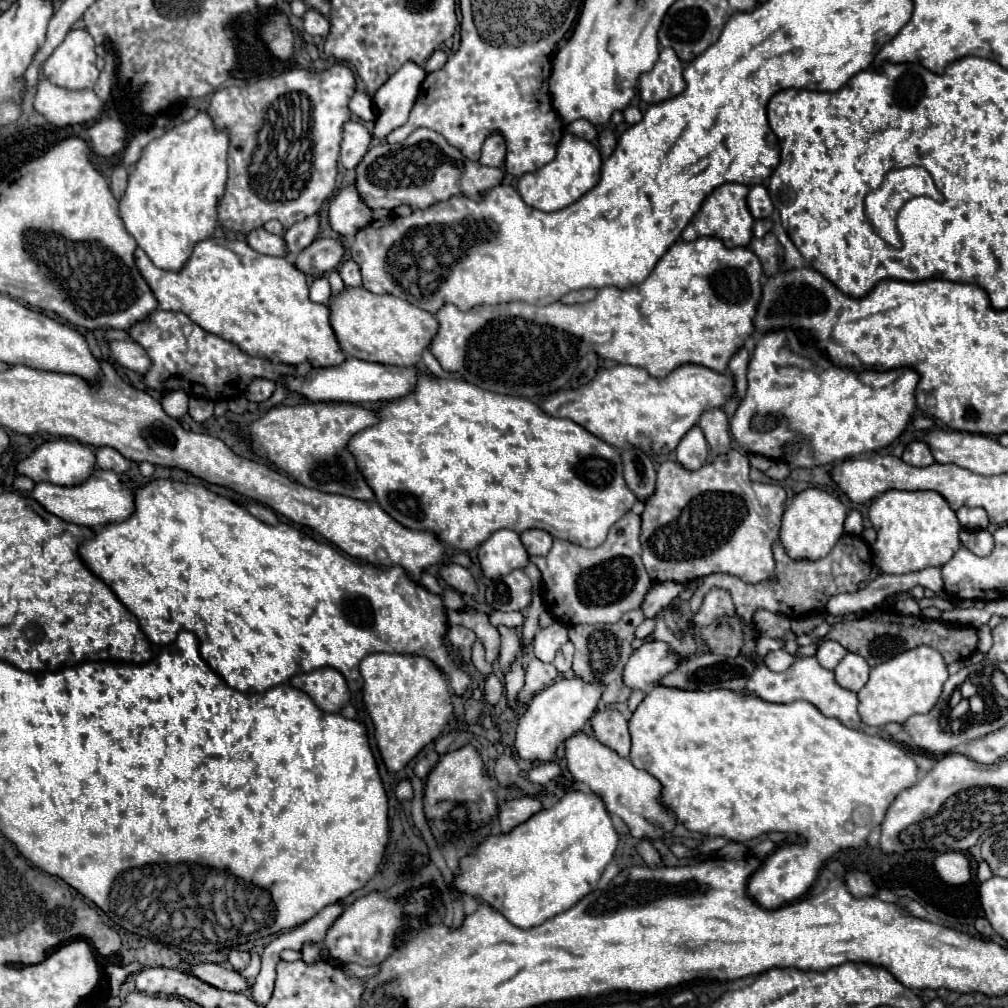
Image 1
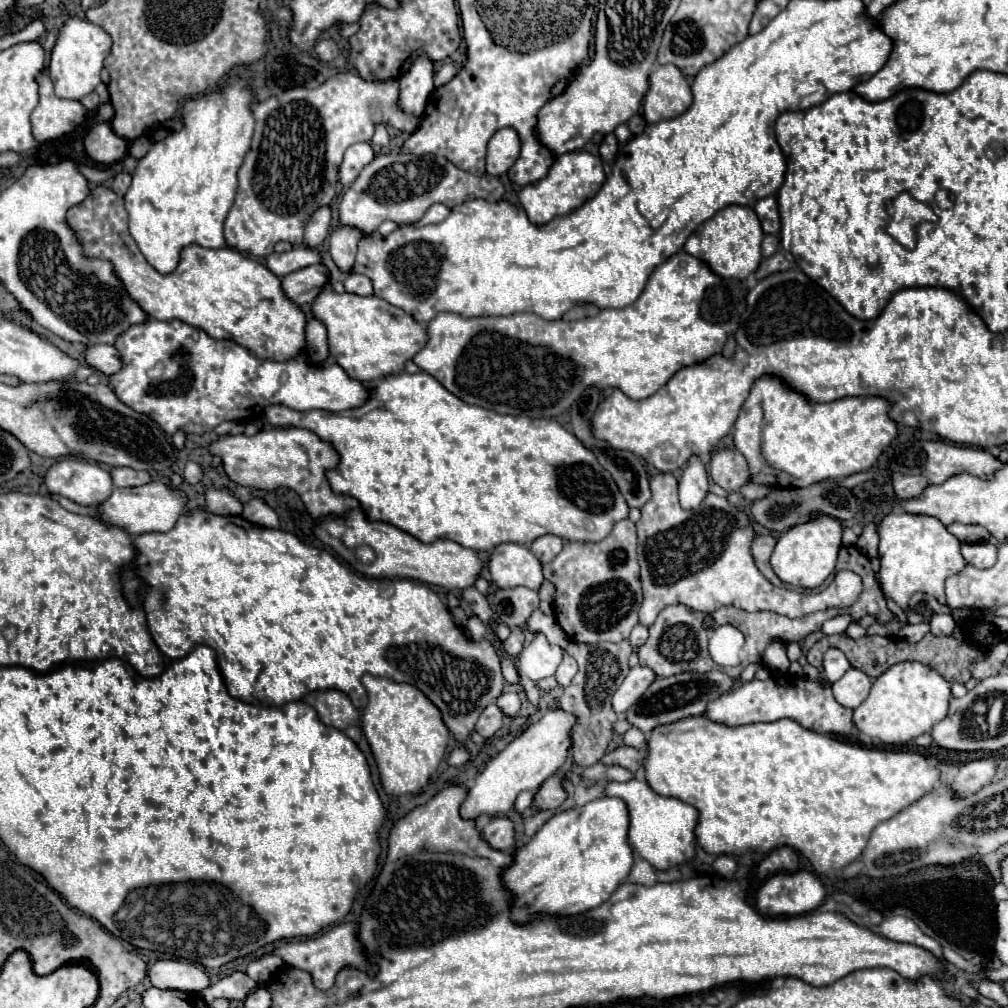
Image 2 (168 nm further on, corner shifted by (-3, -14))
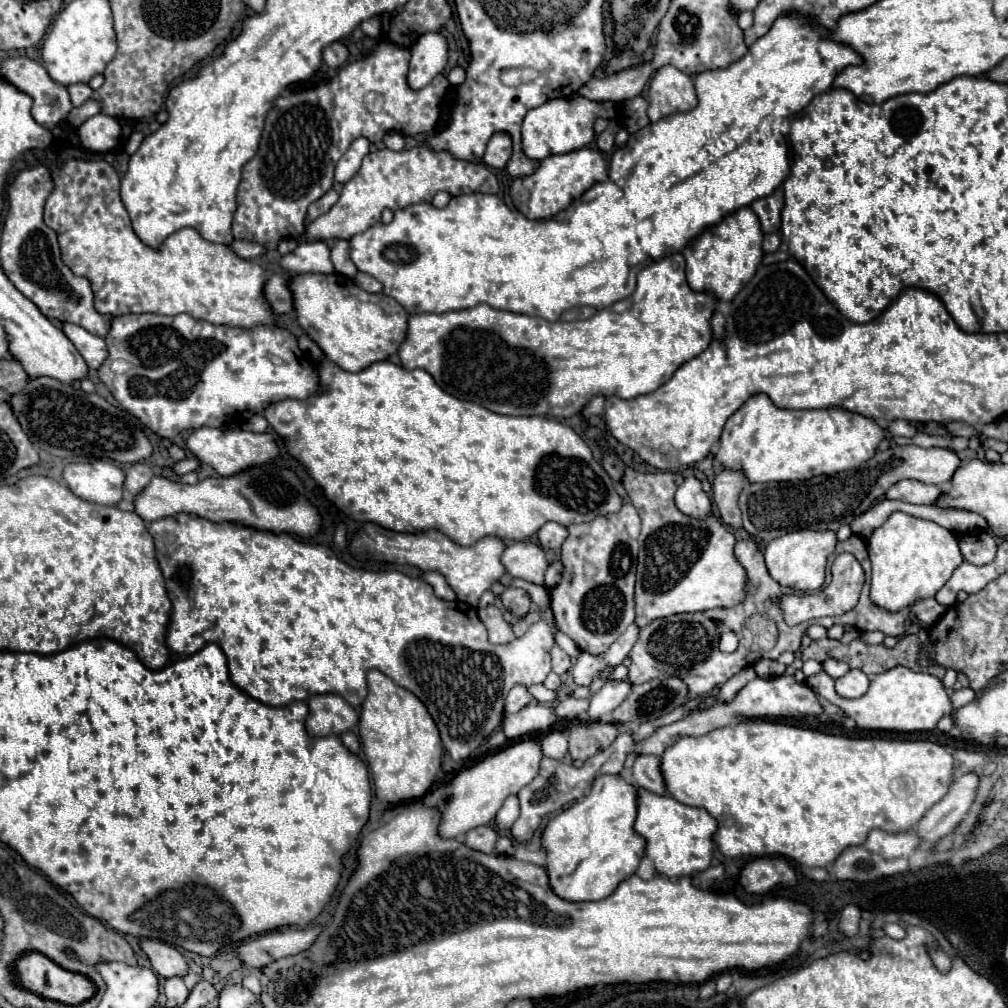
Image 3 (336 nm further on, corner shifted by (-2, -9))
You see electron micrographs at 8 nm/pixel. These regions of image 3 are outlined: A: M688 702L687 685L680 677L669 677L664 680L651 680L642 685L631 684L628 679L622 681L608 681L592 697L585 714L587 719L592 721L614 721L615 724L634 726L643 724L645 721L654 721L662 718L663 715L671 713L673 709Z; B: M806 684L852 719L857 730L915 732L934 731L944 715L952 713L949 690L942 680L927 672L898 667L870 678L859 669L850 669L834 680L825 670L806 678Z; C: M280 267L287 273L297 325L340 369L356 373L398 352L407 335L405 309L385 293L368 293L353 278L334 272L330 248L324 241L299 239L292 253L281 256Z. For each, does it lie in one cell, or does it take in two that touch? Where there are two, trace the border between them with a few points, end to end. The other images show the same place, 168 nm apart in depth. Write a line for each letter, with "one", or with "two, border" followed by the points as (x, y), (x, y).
A: two, border (632, 684), (626, 697), (611, 712), (611, 718)
B: two, border (871, 679), (864, 693), (856, 698), (840, 696), (834, 689), (835, 680)
C: two, border (333, 272), (296, 272), (287, 274)

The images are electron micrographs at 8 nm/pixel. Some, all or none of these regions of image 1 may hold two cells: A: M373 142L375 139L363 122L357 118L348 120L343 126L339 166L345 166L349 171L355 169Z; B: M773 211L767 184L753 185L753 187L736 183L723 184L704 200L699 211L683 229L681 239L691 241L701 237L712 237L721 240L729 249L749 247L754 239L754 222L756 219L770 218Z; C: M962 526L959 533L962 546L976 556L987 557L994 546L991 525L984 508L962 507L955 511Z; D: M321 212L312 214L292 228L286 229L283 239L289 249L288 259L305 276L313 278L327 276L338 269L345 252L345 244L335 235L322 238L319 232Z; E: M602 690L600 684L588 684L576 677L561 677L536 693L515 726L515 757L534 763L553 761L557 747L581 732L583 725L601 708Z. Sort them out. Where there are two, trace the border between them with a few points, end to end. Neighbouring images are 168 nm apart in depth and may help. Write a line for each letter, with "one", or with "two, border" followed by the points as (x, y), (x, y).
A: one
B: two, border (750, 187), (745, 197), (745, 202), (748, 205), (750, 214), (755, 219)
C: two, border (990, 528), (979, 530), (962, 529)
D: two, border (320, 235), (306, 247), (292, 259)
E: one

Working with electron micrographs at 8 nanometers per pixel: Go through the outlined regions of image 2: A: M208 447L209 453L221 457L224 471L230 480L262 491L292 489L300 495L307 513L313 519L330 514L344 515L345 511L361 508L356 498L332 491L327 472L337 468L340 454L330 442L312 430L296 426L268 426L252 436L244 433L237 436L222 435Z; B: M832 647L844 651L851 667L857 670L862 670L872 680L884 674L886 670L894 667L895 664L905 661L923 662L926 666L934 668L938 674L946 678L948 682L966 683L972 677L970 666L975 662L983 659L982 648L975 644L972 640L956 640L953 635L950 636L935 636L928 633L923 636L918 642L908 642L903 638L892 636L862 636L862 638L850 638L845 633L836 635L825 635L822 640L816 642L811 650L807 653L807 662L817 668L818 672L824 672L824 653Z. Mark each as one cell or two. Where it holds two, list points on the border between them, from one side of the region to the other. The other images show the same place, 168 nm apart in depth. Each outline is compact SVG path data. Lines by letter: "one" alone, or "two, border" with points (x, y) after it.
A: one
B: one

